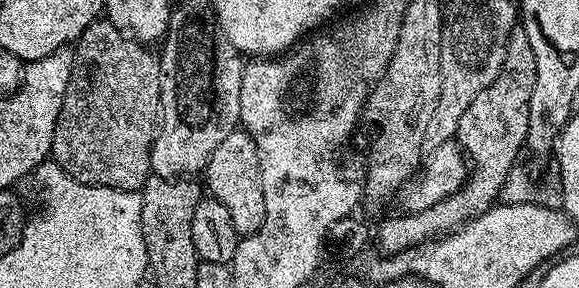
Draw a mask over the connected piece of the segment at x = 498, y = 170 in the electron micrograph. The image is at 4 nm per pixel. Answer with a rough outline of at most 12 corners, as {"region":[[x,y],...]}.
{"region":[[535,51],[505,67],[463,111],[471,168],[447,199],[375,233],[382,254],[454,233],[498,204],[529,134]]}

